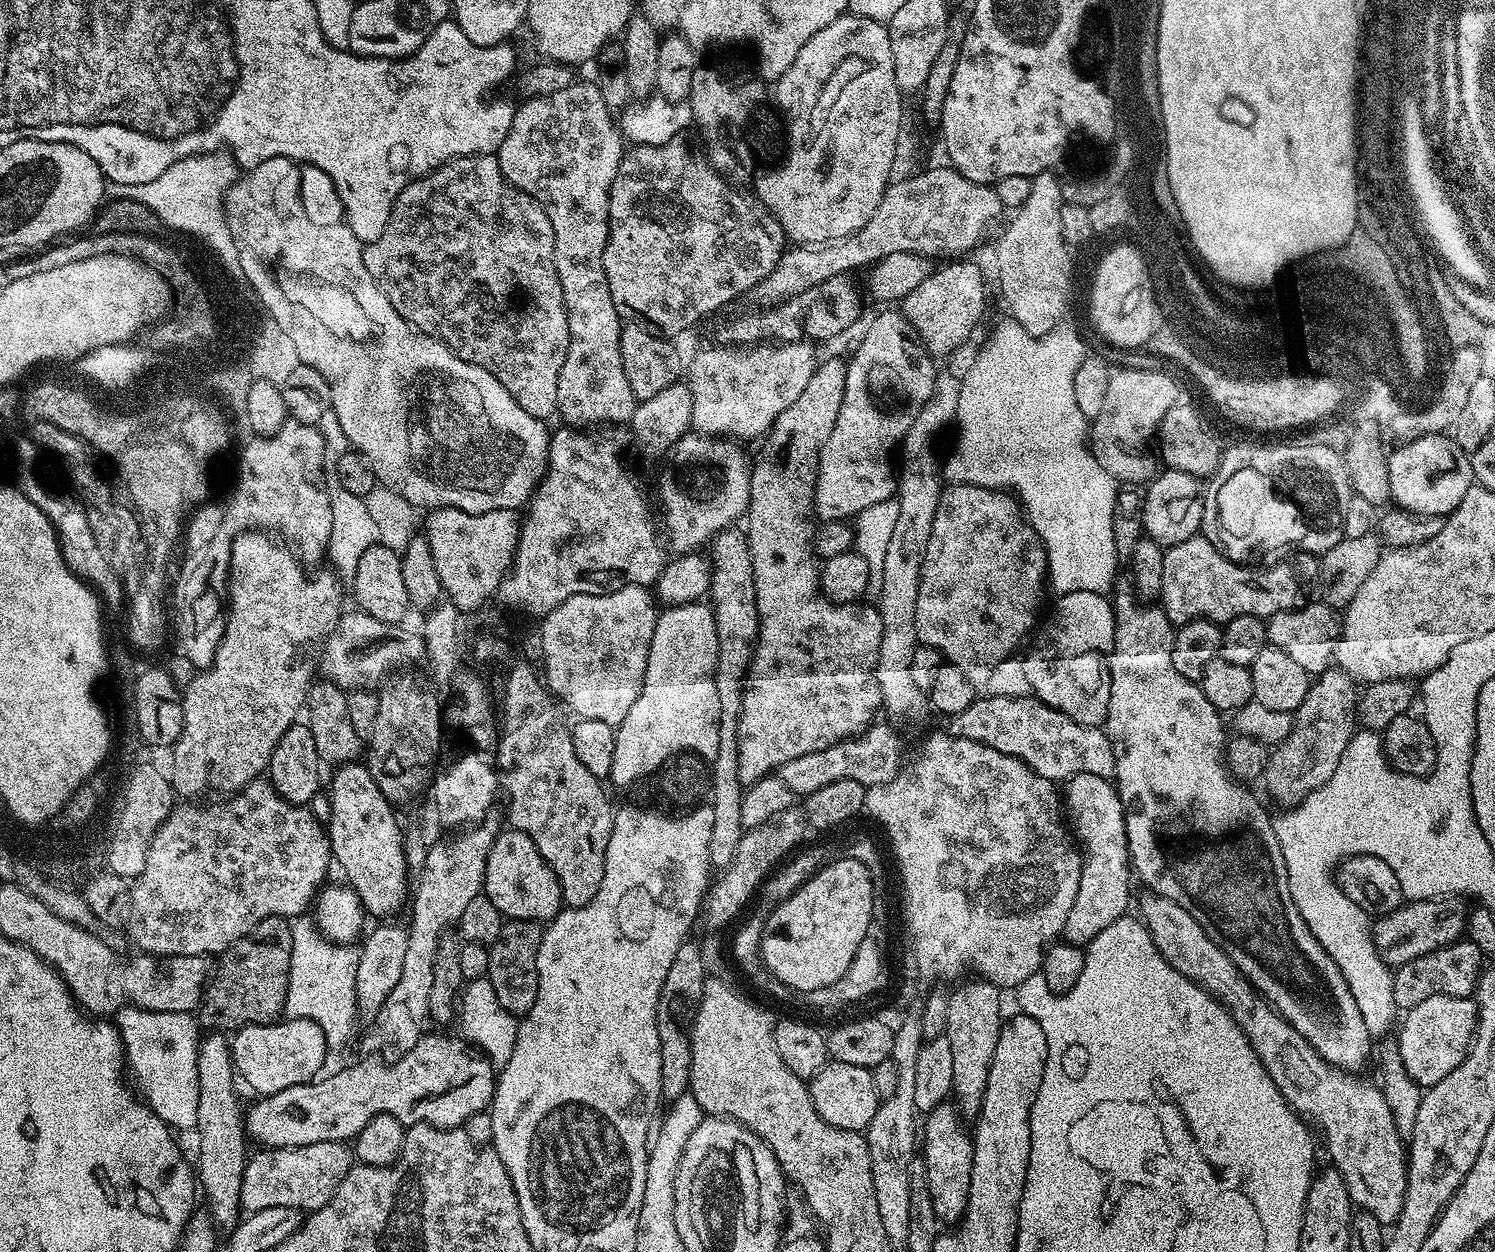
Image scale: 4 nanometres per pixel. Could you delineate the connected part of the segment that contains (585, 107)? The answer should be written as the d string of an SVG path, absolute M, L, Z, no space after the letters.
M573 82L570 86L566 86L566 90L558 90L558 94L533 96L525 99L523 101L524 105L521 108L519 105L513 111L510 130L506 134L506 138L502 142L498 153L500 169L505 180L512 187L518 189L519 192L525 192L526 195L533 196L542 206L542 210L546 210L546 218L550 218L550 226L554 226L554 258L552 259L552 263L556 265L556 273L562 286L564 307L568 310L568 329L570 330L570 345L567 347L566 360L562 362L562 371L558 374L558 402L556 403L556 411L559 419L564 419L561 421L565 425L571 426L576 430L588 430L593 426L627 425L631 421L632 415L635 414L638 405L634 391L631 390L630 384L626 380L626 373L624 373L622 368L622 357L619 353L619 334L622 321L618 310L614 310L614 302L610 298L610 290L608 289L606 274L604 273L604 251L606 250L606 242L608 241L608 195L610 194L610 186L618 174L618 166L620 165L620 159L623 158L626 151L626 144L622 139L621 129L618 127L614 115L608 112L602 100L599 87L595 83L592 84Z

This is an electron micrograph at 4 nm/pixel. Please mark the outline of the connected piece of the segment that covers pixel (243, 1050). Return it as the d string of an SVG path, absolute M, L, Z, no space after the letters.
M288 1018L270 1024L248 1024L237 1029L230 1042L233 1065L241 1079L260 1096L290 1086L311 1083L329 1053L325 1032L312 1019Z

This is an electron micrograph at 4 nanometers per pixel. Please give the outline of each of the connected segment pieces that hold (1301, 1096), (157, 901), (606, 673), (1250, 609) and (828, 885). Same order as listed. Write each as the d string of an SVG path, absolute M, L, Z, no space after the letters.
M1144 894L1140 900L1139 919L1147 928L1154 946L1186 978L1190 978L1205 988L1208 993L1215 996L1228 1012L1238 1022L1238 1026L1246 1034L1250 1046L1258 1054L1262 1066L1278 1086L1278 1090L1284 1095L1284 1101L1294 1109L1305 1121L1314 1123L1320 1127L1324 1140L1328 1143L1328 1152L1332 1155L1331 1163L1340 1171L1342 1178L1348 1187L1348 1196L1357 1209L1374 1214L1378 1222L1385 1226L1394 1224L1401 1214L1402 1204L1405 1202L1405 1188L1407 1176L1407 1149L1404 1138L1398 1134L1394 1125L1393 1111L1386 1106L1386 1098L1383 1091L1375 1083L1367 1084L1360 1080L1359 1075L1344 1072L1341 1068L1335 1068L1327 1060L1323 1060L1316 1052L1314 1045L1308 1041L1308 1037L1298 1034L1293 1024L1288 1023L1263 996L1244 977L1240 967L1232 961L1231 955L1221 948L1217 941L1208 937L1206 930L1192 917L1178 902L1168 900L1164 896Z
M257 778L251 780L245 788L241 788L239 792L229 795L221 804L212 804L209 808L199 808L199 803L196 802L180 802L173 807L172 813L166 818L166 822L162 822L162 826L154 834L154 838L150 842L148 847L148 853L146 854L146 866L142 866L142 870L138 875L131 881L130 884L130 919L127 921L126 929L128 928L127 935L130 937L132 935L132 940L137 944L139 951L144 954L151 954L154 956L207 956L211 957L213 954L219 954L226 951L227 948L232 947L234 942L238 942L238 938L242 938L246 934L250 934L250 930L254 930L254 926L258 926L258 922L262 922L267 916L283 916L285 918L296 918L301 914L307 913L309 911L310 905L313 903L314 897L317 895L318 889L325 883L324 879L328 876L328 863L331 865L333 863L334 857L332 854L332 845L328 842L328 834L325 825L314 818L311 807L305 806L303 804L291 804L290 801L286 801L276 792L272 781L267 778Z
M628 584L617 592L603 592L601 596L582 594L562 602L553 612L543 617L544 628L539 629L539 634L544 647L542 668L546 673L547 687L553 697L560 699L561 696L577 712L577 717L619 726L626 714L630 714L630 706L638 702L638 694L644 685L648 647L658 615L657 605L650 596L648 601L644 592L647 591L643 587Z
M1197 534L1191 536L1186 542L1178 542L1177 544L1171 545L1165 551L1164 554L1164 565L1162 566L1162 590L1160 591L1158 600L1162 605L1166 615L1168 615L1168 621L1173 626L1179 626L1190 622L1191 620L1215 620L1217 622L1227 622L1233 620L1235 616L1258 616L1261 618L1267 618L1274 615L1276 612L1285 612L1291 608L1299 608L1309 599L1308 587L1313 587L1314 581L1318 576L1318 568L1314 563L1313 557L1308 554L1297 555L1297 560L1293 564L1276 564L1280 562L1272 562L1268 569L1264 568L1248 568L1252 566L1245 566L1243 563L1235 560L1228 560L1224 555L1219 552L1212 543L1204 537L1203 534Z
M851 858L825 863L792 896L767 913L760 953L765 966L793 993L830 987L854 962L872 918L874 881L866 866Z

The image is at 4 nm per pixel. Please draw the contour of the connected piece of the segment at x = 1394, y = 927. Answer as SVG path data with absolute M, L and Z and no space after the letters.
M1416 898L1379 917L1374 924L1374 939L1385 964L1399 966L1461 939L1465 935L1466 912L1454 901L1452 898Z

